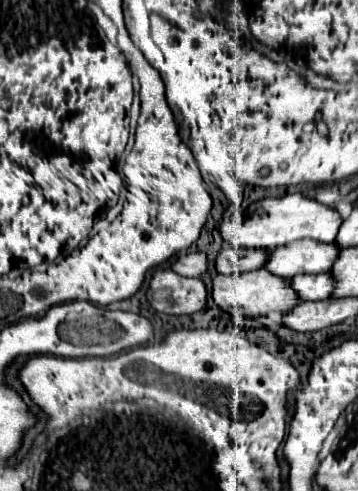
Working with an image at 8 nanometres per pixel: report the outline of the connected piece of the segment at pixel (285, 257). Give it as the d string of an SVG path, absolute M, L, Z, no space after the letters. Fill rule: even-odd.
M298 240L288 242L270 250L268 266L264 266L270 274L278 278L292 278L296 274L320 274L332 268L332 262L338 256L338 248L334 244L322 244L316 240Z

